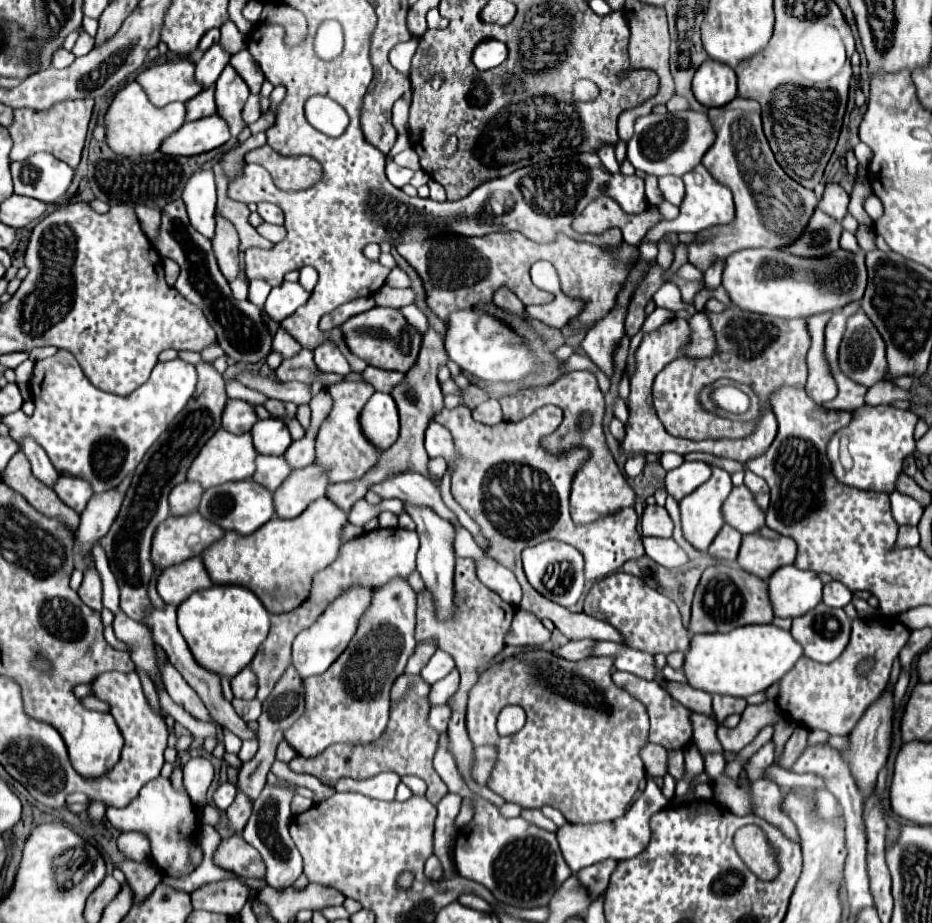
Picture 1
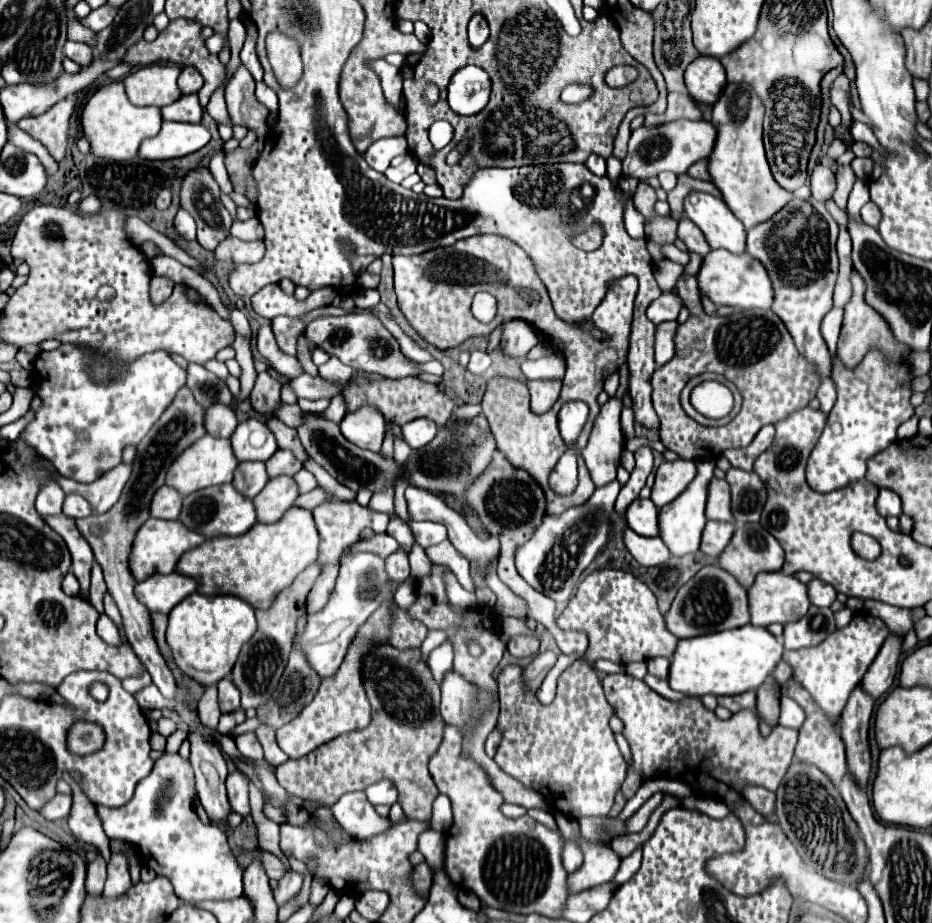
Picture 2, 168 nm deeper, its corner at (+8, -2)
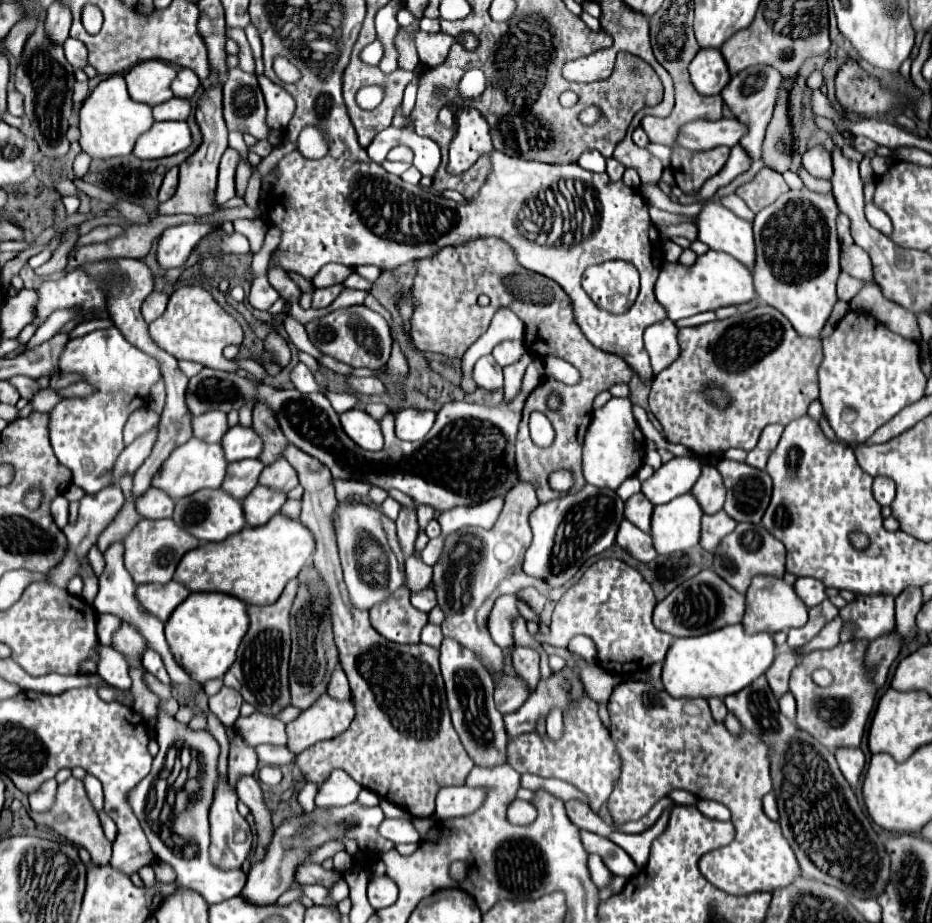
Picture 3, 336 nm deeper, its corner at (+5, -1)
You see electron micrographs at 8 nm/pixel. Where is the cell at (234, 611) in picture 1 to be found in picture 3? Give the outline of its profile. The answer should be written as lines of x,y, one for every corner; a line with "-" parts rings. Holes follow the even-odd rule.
191,593
165,623
165,639
175,661
199,683
225,675
245,633
247,605
227,593

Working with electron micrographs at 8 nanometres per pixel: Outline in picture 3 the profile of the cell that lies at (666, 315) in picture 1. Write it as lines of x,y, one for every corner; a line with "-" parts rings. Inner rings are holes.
709,249
705,255
699,255
691,267
681,263
665,261
655,283
655,295
663,307
667,307
667,315
671,321
679,321
683,317
691,317
703,311
715,311
727,305
741,305
755,299
753,275
745,269
735,257

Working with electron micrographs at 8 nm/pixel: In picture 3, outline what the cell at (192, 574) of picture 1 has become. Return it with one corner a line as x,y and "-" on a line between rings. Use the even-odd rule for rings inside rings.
147,583
147,585
139,585
135,591
135,599
139,601
139,605
149,613
155,615
159,621
167,621
169,615
175,611
175,607
185,601
189,595
189,591
177,583

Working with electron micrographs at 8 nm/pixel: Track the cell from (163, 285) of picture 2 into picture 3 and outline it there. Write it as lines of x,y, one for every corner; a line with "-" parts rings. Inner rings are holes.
151,293
145,301
143,301
143,307
141,307
141,313
143,313
143,319
147,323
155,321
167,307
167,295
165,293

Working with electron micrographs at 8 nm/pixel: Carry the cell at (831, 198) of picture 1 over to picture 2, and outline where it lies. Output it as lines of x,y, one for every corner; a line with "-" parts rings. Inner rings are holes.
818,164
810,176
812,182
812,198
818,202
828,202
836,190
836,178
834,172
828,166

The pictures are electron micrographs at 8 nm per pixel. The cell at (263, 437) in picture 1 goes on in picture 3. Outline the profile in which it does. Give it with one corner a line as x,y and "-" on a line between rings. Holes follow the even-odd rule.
235,425
223,435
221,447
223,447
225,459
231,463
241,459
257,459
259,451
263,449
263,441
253,433
253,429

